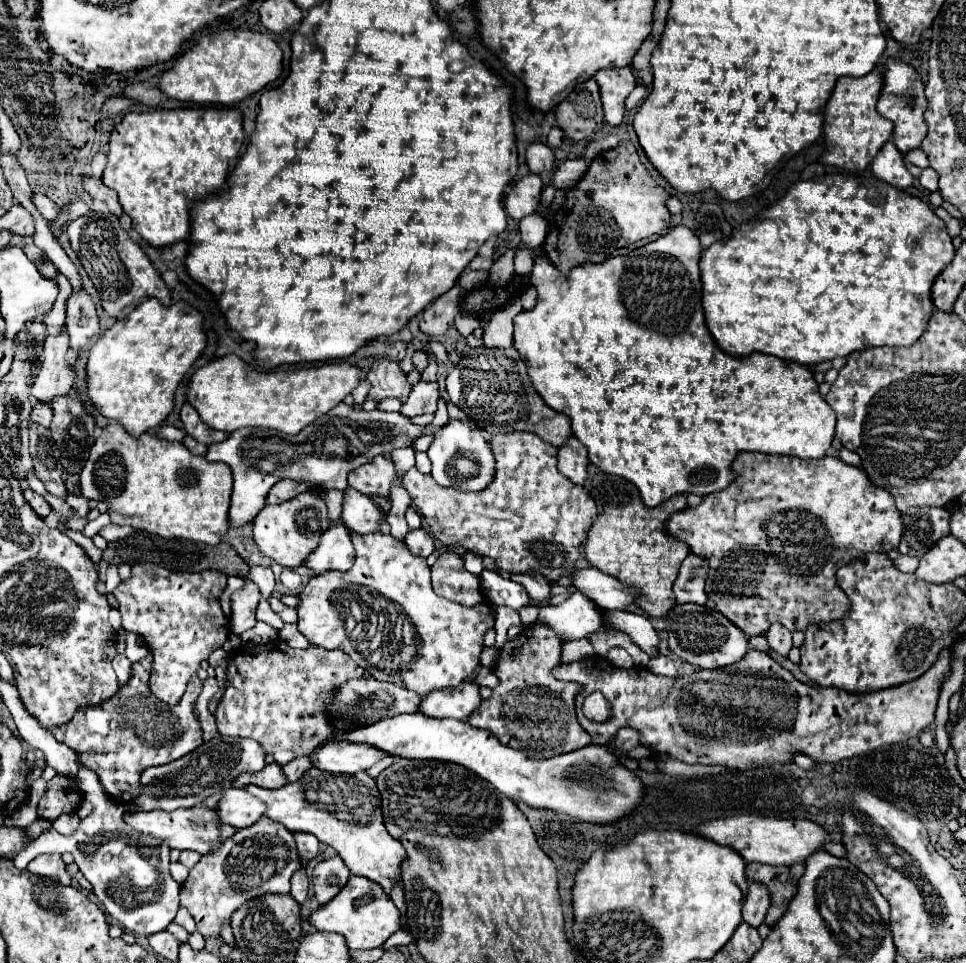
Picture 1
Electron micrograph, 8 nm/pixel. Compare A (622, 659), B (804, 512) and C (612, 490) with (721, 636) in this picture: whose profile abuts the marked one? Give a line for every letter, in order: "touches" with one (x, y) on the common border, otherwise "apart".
A: apart
B: touches (732, 623)
C: touches (670, 609)

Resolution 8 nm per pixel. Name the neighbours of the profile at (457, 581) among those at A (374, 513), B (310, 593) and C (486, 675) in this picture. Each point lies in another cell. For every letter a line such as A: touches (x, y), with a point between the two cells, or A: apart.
A: apart
B: touches (449, 599)
C: apart

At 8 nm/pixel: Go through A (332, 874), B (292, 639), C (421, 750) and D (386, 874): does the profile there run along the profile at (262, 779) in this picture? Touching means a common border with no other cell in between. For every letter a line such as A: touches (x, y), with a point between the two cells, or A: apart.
A: apart
B: apart
C: apart
D: touches (263, 787)

